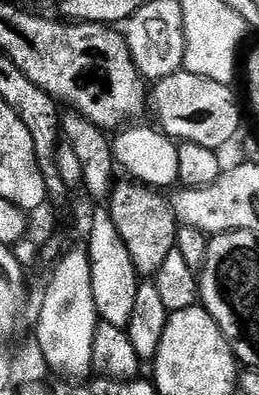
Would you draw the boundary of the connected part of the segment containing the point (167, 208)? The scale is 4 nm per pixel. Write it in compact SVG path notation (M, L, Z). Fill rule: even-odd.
M134 180L126 181L128 182L117 181L113 185L106 212L133 257L137 272L154 274L161 268L170 250L177 247L176 234L180 232L180 226L176 222L167 195L152 189L149 185Z

